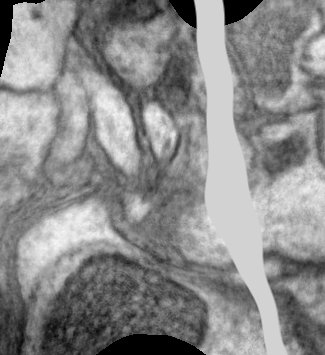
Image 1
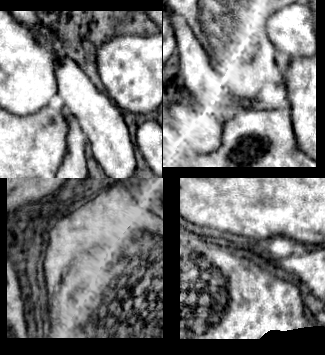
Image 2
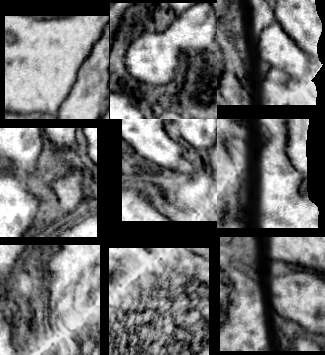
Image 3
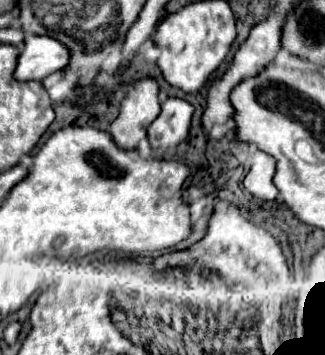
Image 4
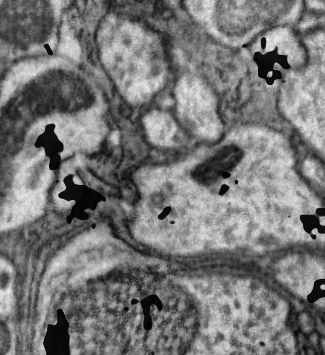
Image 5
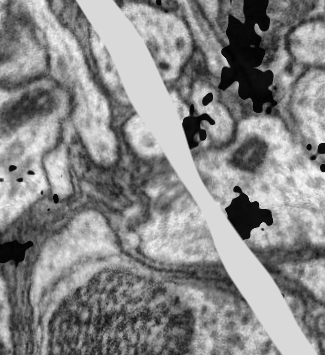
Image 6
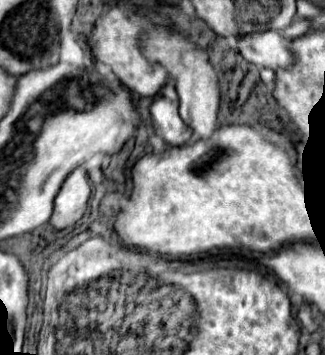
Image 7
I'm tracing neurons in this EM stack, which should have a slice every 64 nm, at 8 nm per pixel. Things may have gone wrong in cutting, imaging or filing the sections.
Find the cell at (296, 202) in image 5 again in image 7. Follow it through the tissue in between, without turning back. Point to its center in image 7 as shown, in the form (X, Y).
(232, 190)

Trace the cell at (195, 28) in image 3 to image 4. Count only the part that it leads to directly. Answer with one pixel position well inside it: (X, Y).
(191, 43)

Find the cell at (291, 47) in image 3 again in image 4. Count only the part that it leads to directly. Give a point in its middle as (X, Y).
(40, 56)

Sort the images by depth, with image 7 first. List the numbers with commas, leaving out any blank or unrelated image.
7, 5, 4, 6, 2, 1, 3

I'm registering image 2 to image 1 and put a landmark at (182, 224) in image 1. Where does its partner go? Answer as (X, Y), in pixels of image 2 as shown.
(221, 192)

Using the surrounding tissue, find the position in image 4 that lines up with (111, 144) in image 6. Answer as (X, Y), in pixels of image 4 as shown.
(203, 127)

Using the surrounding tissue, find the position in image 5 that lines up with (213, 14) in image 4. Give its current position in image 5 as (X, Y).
(121, 26)

